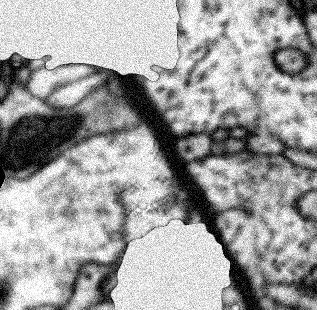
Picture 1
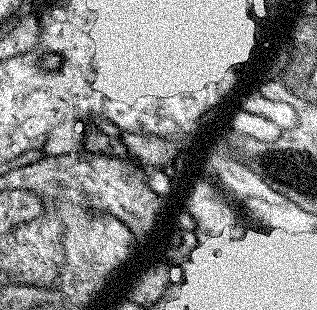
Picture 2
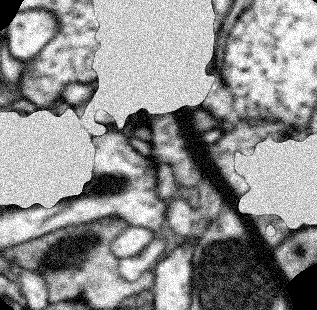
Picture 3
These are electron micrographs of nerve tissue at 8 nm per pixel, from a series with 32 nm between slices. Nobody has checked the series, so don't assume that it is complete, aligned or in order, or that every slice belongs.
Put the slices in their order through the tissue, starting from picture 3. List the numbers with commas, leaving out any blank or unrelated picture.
3, 2, 1

